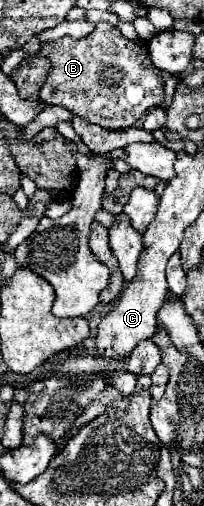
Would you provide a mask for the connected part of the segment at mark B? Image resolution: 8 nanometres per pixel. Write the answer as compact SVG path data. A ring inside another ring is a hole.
M96 23L94 31L82 39L74 37L60 37L58 41L44 43L40 49L42 57L48 57L52 67L48 71L48 79L40 89L40 101L46 105L64 105L74 115L84 117L90 123L96 123L104 129L120 129L132 127L140 121L152 107L164 101L164 79L156 73L154 65L150 63L146 43L126 39L114 25L110 23Z

